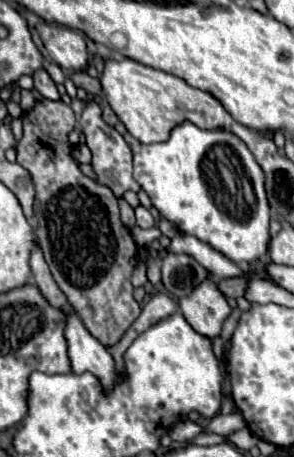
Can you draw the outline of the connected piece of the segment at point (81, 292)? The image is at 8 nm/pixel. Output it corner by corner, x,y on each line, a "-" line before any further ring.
41,99
35,101
35,107
23,113
23,139
17,143
17,163
23,165
35,185
35,215
31,219
31,227
35,229
35,239
43,249
45,261
51,269
51,275
59,289
65,293
71,307
81,317
87,331
105,347
119,343
123,333
133,325
139,317
141,307
133,299
131,273
137,265
137,245
129,233
129,229
119,219
117,197
105,185
83,175
79,163
71,155
69,133
75,129
75,115
69,105
61,99

